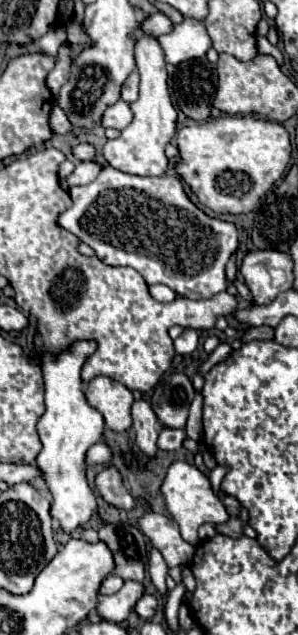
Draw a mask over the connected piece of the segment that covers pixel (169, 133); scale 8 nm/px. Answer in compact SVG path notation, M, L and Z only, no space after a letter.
M141 23L137 27L137 41L135 41L135 61L137 71L141 75L139 85L139 99L131 103L133 121L129 127L121 131L121 137L115 141L107 141L103 147L103 157L107 163L123 173L131 175L163 175L167 171L167 157L165 157L165 145L175 135L175 123L177 123L177 111L171 105L169 89L167 89L167 68L163 47L159 45L157 37L151 37L143 31Z

